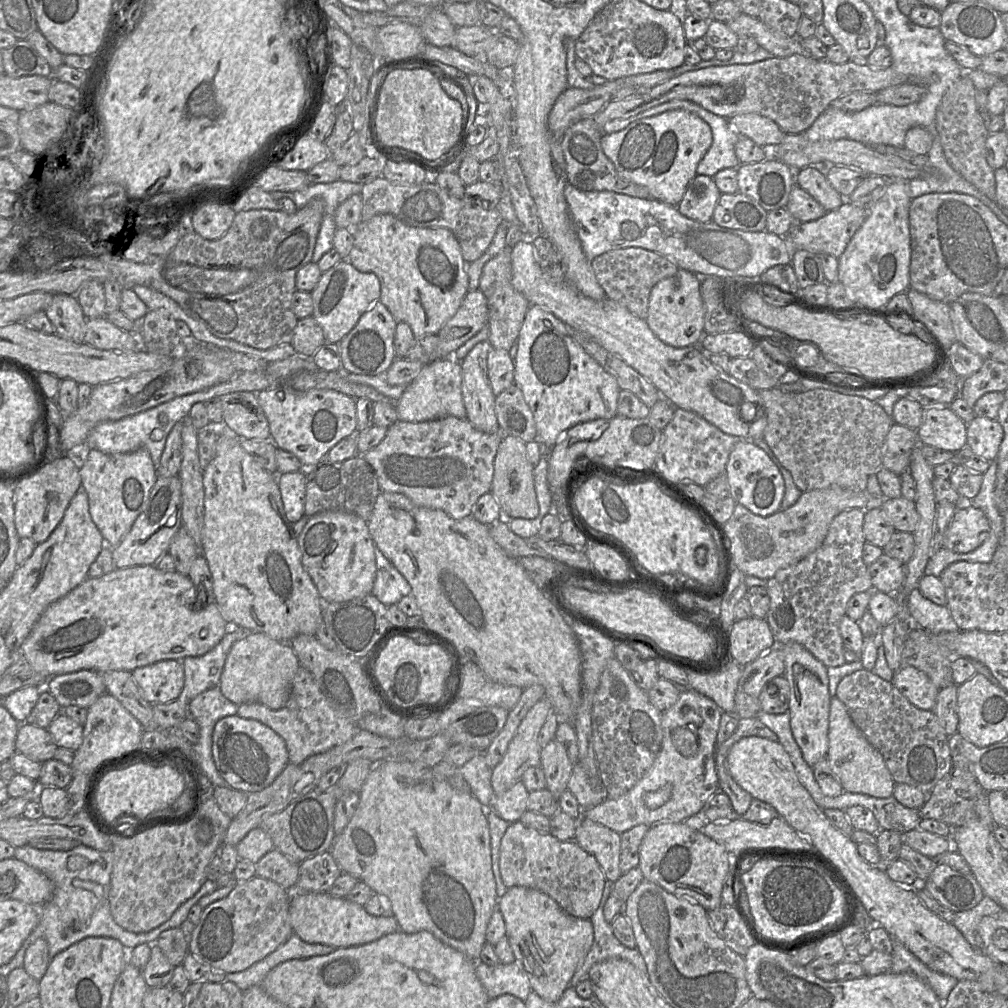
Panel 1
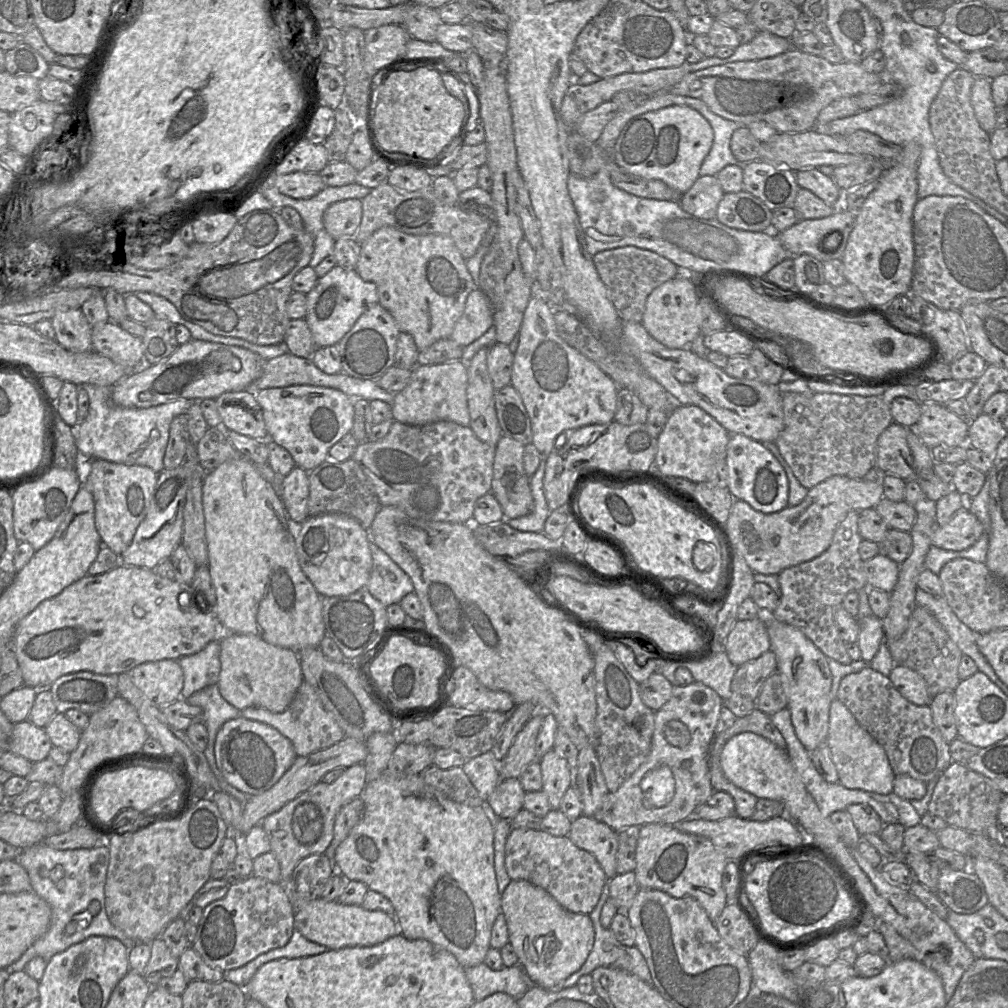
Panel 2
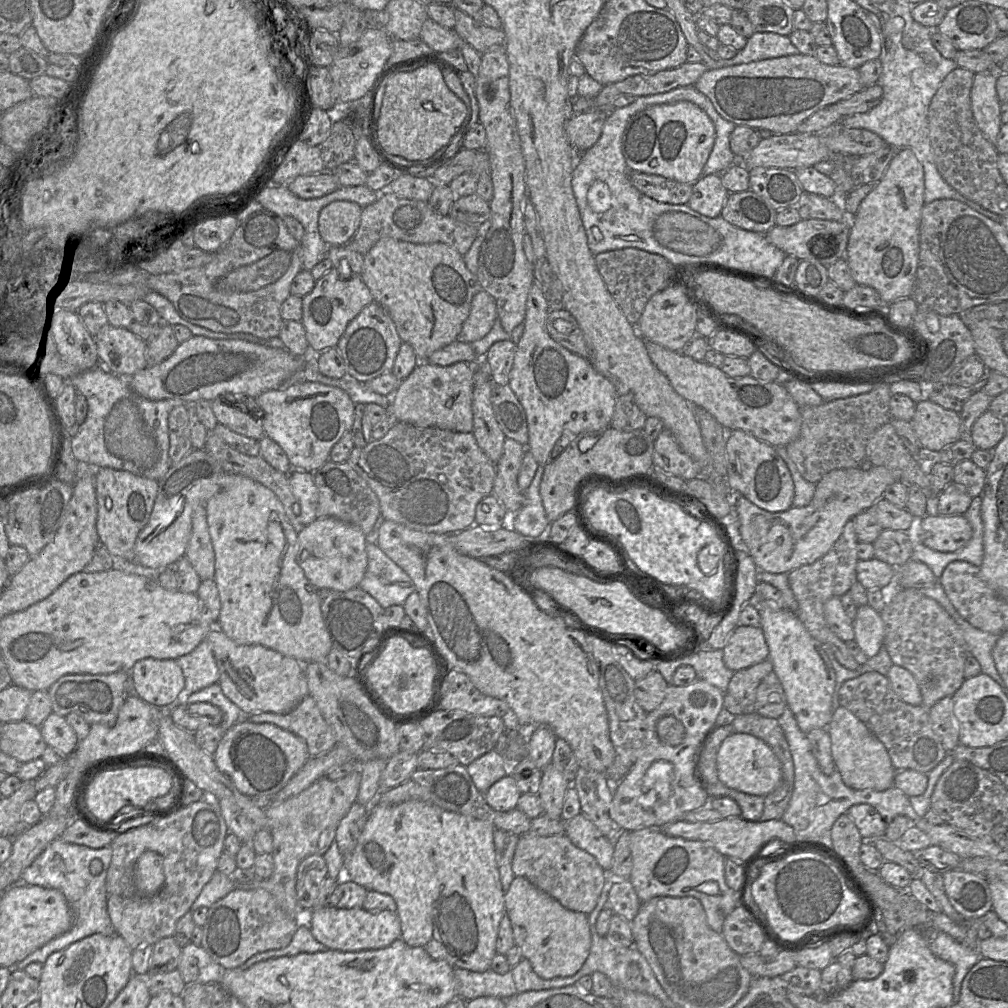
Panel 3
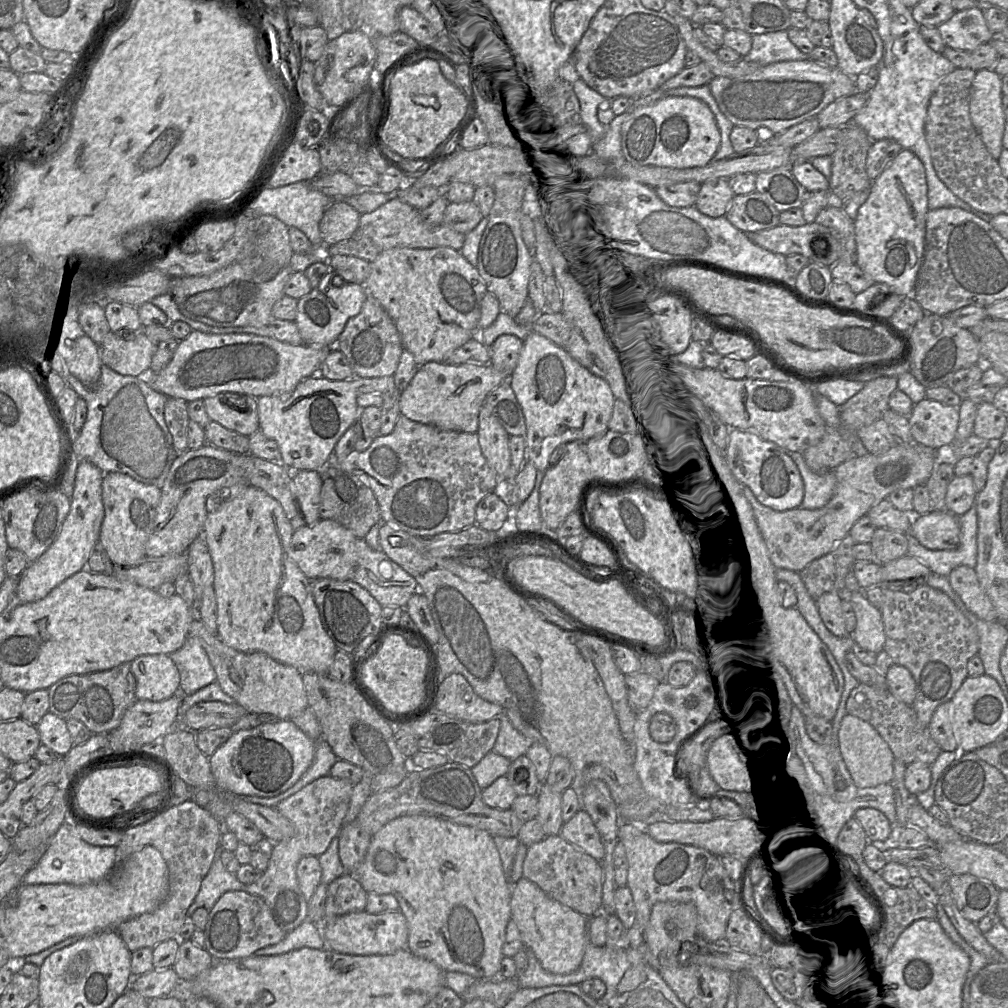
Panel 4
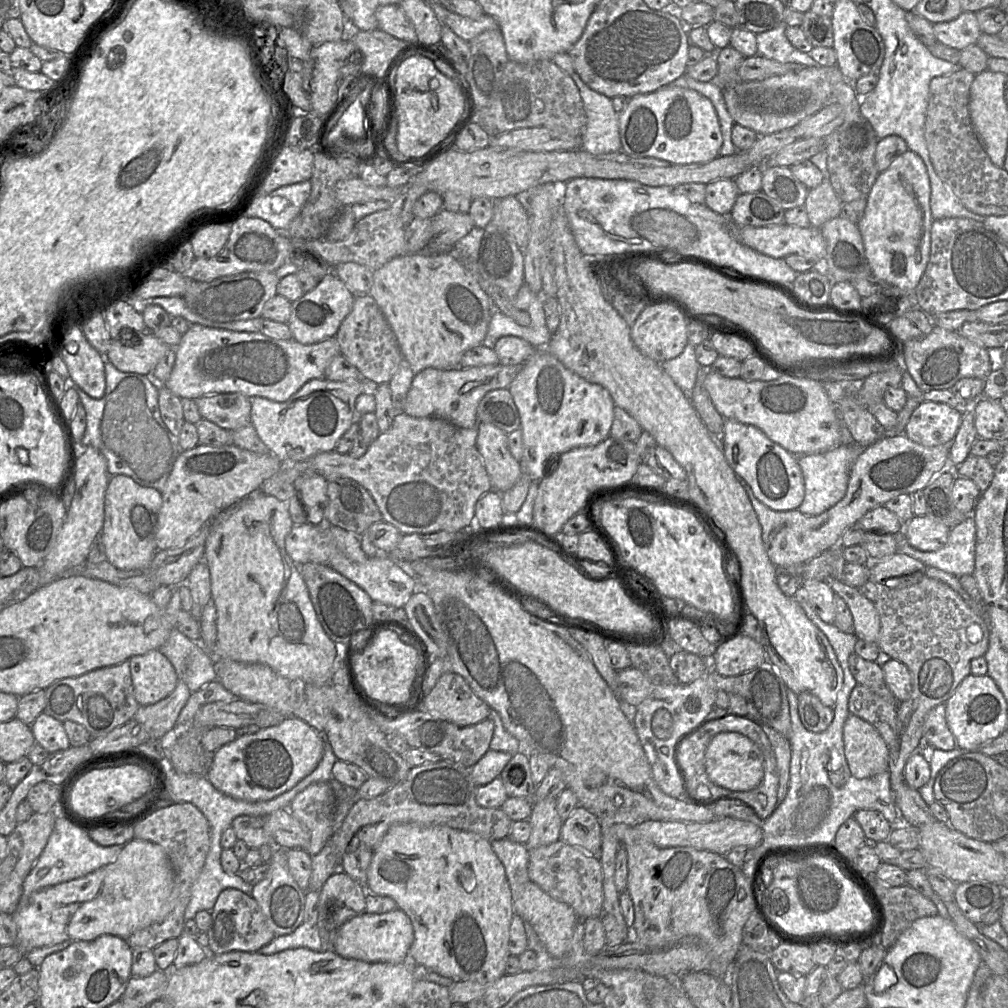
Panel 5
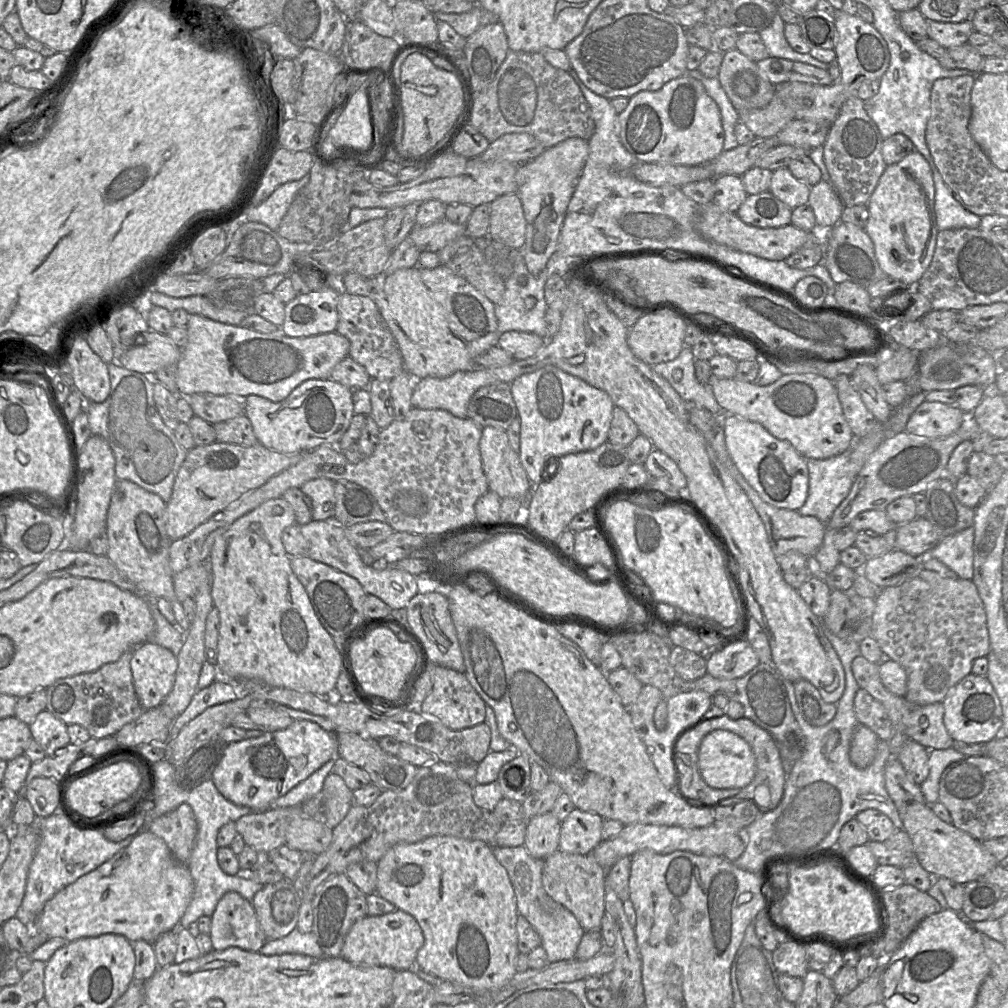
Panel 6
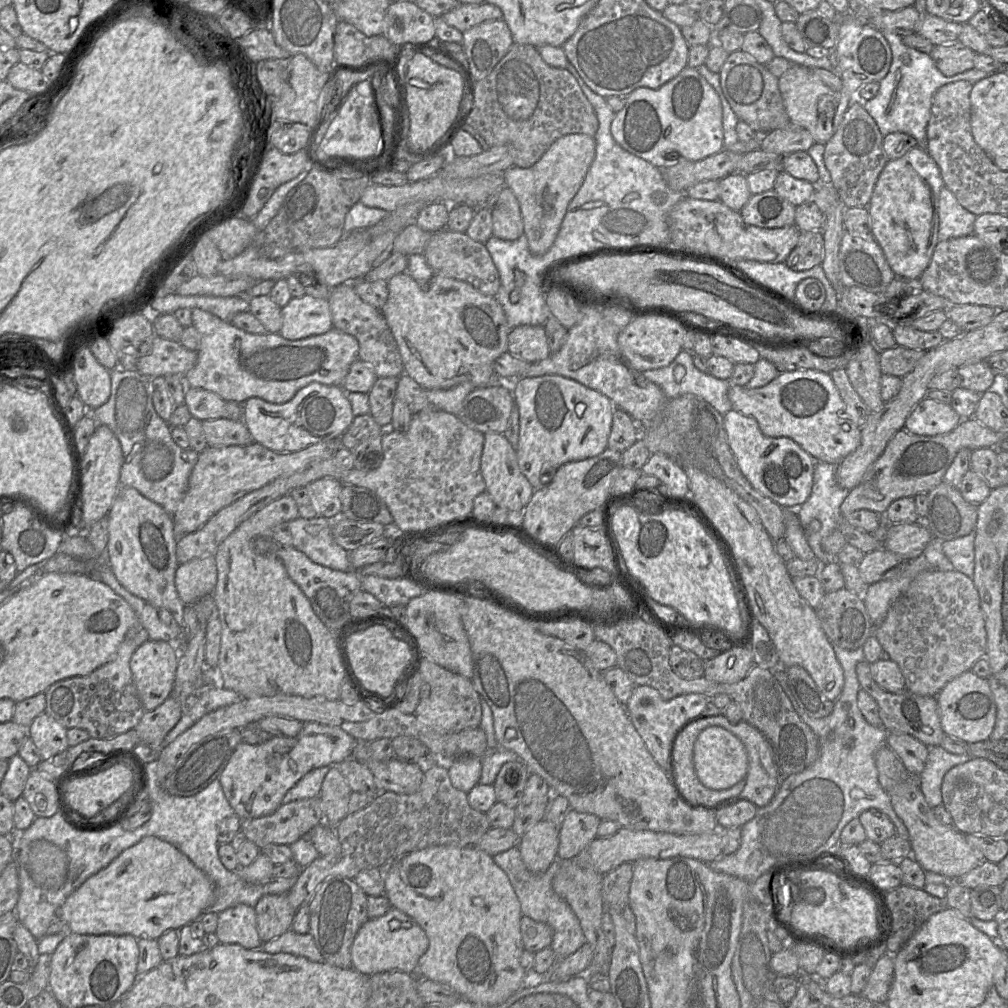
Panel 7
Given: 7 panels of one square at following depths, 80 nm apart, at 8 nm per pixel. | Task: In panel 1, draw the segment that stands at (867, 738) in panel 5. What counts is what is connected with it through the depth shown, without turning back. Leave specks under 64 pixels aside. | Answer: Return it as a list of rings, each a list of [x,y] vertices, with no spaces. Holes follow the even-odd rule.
[[[836,696],[830,699],[827,759],[844,791],[876,798],[888,798],[893,794],[896,783],[882,754],[868,742]]]

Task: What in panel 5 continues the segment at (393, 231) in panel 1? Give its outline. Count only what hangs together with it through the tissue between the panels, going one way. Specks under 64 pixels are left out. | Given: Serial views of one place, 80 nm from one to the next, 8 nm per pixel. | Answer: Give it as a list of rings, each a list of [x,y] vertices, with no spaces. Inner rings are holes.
[[[451,251],[443,253],[407,253],[399,255],[373,271],[373,285],[369,291],[391,330],[414,374],[426,368],[452,370],[461,368],[462,356],[482,345],[495,307],[480,287],[477,279],[462,265]]]

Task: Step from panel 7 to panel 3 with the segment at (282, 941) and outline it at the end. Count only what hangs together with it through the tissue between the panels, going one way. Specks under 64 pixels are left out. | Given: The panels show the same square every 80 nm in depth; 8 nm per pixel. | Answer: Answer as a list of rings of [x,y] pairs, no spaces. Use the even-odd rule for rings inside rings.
[[[304,919],[298,925],[296,932],[286,947],[257,953],[247,959],[242,965],[240,965],[239,969],[248,969],[257,962],[271,958],[294,956],[299,953],[316,953],[325,950],[328,950],[327,947],[314,938],[309,926],[306,923],[306,919]]]

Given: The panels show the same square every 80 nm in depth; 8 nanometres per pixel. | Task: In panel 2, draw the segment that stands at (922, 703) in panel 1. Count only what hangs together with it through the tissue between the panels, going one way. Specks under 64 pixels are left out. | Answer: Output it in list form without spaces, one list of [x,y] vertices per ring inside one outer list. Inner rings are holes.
[[[895,664],[889,679],[899,693],[909,702],[918,706],[930,706],[933,697],[928,692],[924,678],[916,671]]]

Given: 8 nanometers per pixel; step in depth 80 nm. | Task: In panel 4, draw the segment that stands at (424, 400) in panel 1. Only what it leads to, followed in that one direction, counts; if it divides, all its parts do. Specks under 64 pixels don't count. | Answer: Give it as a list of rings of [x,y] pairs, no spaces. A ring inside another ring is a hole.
[[[428,362],[419,366],[407,387],[398,395],[397,403],[400,415],[441,430],[473,434],[478,430],[478,415],[487,395],[502,383],[508,381],[506,375],[497,371],[490,364],[461,364]]]

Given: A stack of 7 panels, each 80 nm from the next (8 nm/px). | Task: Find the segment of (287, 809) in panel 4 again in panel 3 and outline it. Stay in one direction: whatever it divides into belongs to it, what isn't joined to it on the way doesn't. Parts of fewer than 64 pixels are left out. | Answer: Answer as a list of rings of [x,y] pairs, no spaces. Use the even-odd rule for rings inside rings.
[[[355,769],[342,779],[331,781],[323,777],[297,796],[279,804],[270,804],[265,808],[268,818],[268,830],[273,840],[272,856],[274,870],[267,879],[255,878],[246,883],[235,883],[235,888],[243,890],[265,889],[273,895],[279,907],[290,917],[301,916],[296,893],[296,874],[299,863],[310,855],[321,855],[335,839],[340,821],[356,802],[360,788],[361,774]]]

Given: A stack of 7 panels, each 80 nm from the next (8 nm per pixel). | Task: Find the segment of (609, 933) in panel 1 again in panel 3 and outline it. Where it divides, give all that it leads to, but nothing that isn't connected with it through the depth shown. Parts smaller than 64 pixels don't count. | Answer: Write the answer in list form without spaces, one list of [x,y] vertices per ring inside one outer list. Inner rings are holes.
[[[609,886],[602,890],[596,907],[591,913],[588,914],[592,937],[591,948],[587,959],[575,976],[582,978],[597,971],[602,972],[609,978],[614,986],[633,991],[637,984],[637,980],[639,980],[639,977],[647,976],[646,968],[651,967],[646,958],[634,946],[623,947],[617,943],[611,942],[607,937],[600,936],[597,933],[595,927],[597,918],[599,917],[601,910],[608,906],[608,889]]]

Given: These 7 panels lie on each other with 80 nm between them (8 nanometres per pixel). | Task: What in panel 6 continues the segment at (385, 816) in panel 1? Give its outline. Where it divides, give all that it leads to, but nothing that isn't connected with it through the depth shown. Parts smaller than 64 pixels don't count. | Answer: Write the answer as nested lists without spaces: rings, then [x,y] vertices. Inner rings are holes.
[[[432,836],[416,843],[399,843],[390,848],[377,862],[376,891],[382,898],[391,902],[395,908],[412,915],[418,922],[424,936],[424,944],[419,949],[415,967],[442,980],[457,983],[473,989],[496,991],[505,986],[517,973],[516,961],[520,953],[516,922],[519,915],[515,893],[506,869],[499,863],[492,851],[492,845],[481,840],[467,840],[453,836]]]

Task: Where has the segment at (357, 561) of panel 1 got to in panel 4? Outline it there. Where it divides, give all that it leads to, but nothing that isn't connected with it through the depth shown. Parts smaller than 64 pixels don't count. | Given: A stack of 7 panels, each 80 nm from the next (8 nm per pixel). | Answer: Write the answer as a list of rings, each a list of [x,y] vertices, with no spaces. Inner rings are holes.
[[[321,519],[314,525],[305,525],[294,531],[289,547],[289,558],[310,580],[318,578],[351,580],[357,565],[356,539],[352,531],[338,522]]]

